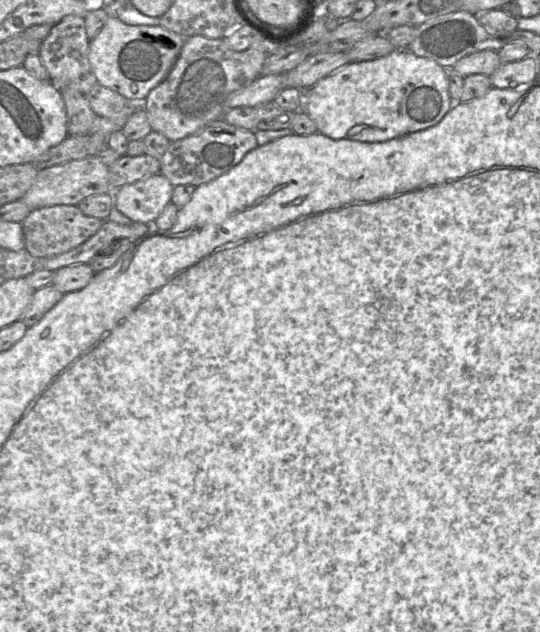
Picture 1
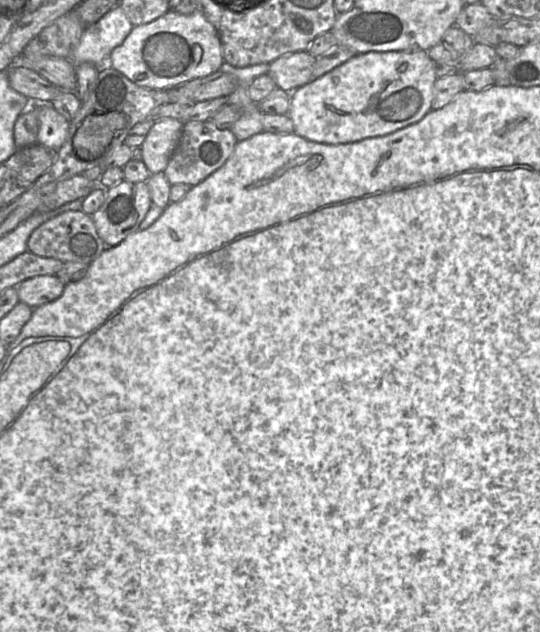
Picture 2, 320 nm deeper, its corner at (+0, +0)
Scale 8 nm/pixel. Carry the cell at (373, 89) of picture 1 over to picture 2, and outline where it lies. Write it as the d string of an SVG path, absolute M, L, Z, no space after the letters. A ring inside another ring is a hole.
M424 50L357 54L330 72L291 92L288 116L293 122L295 134L316 143L337 145L386 136L419 122L432 110L436 80L434 62Z

